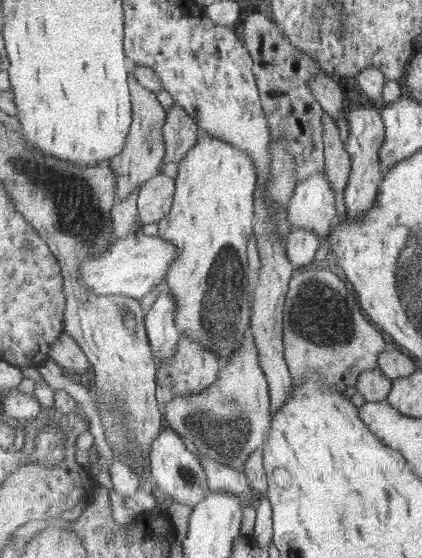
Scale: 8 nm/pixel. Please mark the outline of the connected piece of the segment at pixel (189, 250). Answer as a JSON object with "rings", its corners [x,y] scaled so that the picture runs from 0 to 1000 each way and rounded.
{"rings":[[[476,237],[476,246],[469,256],[457,262],[438,278],[436,285],[424,292],[422,314],[417,326],[417,342],[412,353],[412,366],[408,376],[377,398],[372,419],[382,428],[396,428],[405,435],[415,435],[419,443],[419,462],[405,473],[405,486],[393,493],[393,513],[410,522],[415,536],[419,536],[419,556],[415,556],[415,581],[419,582],[431,600],[443,600],[453,608],[462,608],[462,615],[476,615],[481,622],[491,622],[495,629],[509,629],[528,649],[536,649],[547,636],[566,629],[566,622],[578,618],[576,604],[585,593],[595,593],[597,579],[595,543],[600,541],[600,520],[595,507],[590,507],[590,464],[585,464],[585,450],[590,450],[590,432],[595,432],[595,418],[602,418],[602,385],[607,348],[611,342],[611,308],[595,278],[585,271],[547,262],[533,251],[517,249],[517,246],[500,244],[486,237]]]}

